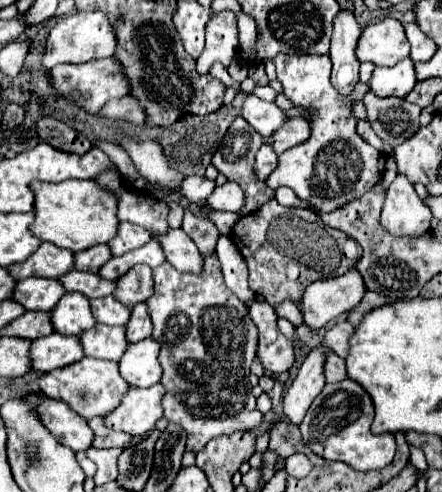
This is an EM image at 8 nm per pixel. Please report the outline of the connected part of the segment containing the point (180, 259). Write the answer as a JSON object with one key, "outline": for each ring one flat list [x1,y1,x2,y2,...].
{"outline":[[169,229,165,237,157,237,167,261,181,273,203,273,203,255,199,253,193,239,183,229]]}

